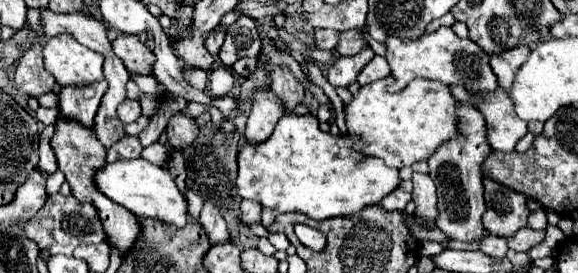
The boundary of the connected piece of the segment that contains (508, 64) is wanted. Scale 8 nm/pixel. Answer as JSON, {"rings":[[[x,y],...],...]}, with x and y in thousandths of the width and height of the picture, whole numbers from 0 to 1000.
{"rings":[[[894,165],[891,179],[870,187],[863,201],[846,201],[846,238],[849,238],[853,267],[860,275],[863,319],[881,333],[881,311],[884,311],[891,267],[894,267],[894,253],[908,231],[912,209],[915,209],[912,165]]]}

